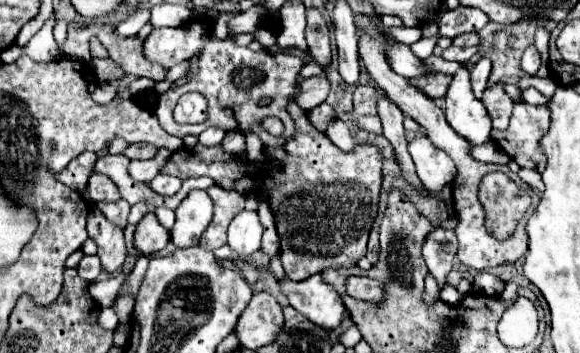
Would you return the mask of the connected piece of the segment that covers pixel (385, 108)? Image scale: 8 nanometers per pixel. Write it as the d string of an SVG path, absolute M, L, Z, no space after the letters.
M387 95L377 97L377 111L383 121L383 135L393 143L403 175L407 177L409 183L423 189L423 185L419 183L419 179L415 175L415 165L411 163L411 155L407 151L407 139L405 139L405 129L403 129L403 111L391 99L387 99Z

